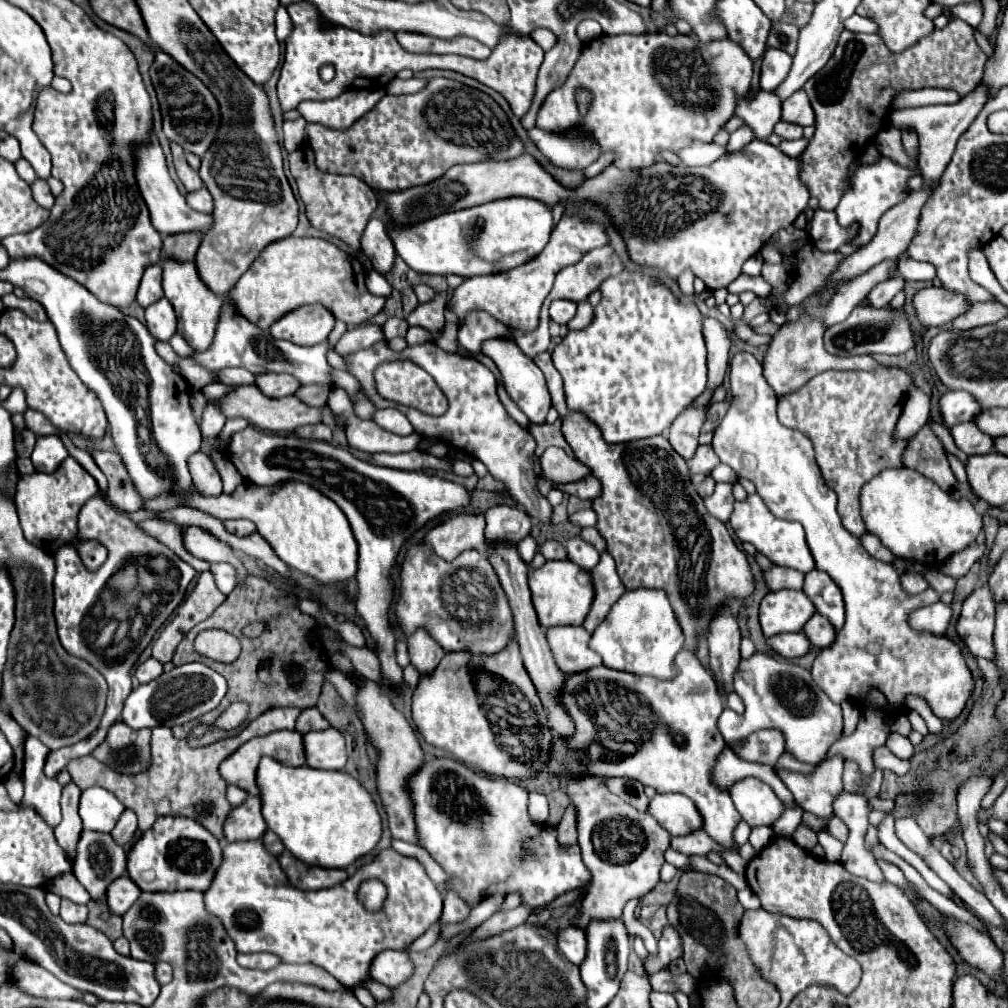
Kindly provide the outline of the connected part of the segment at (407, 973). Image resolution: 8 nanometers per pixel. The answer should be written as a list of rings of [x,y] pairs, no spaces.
[[[385,950],[371,964],[371,978],[385,984],[387,988],[397,988],[413,976],[413,962],[407,952]]]

